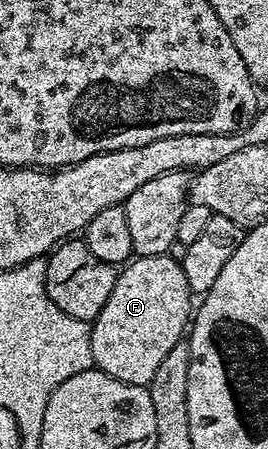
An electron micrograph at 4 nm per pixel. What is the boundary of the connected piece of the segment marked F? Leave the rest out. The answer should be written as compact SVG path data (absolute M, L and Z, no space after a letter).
M158 254L128 261L118 271L113 292L109 300L105 300L105 308L101 308L91 326L91 361L98 369L117 380L134 386L147 386L153 380L157 368L161 368L161 360L169 356L188 329L193 314L193 295L185 280L182 261L178 257L171 257Z

